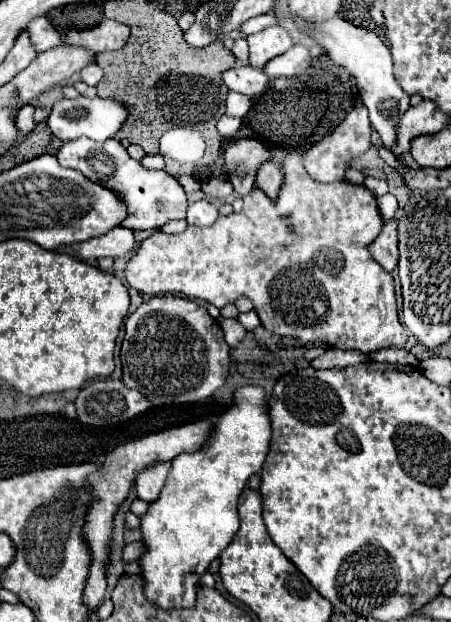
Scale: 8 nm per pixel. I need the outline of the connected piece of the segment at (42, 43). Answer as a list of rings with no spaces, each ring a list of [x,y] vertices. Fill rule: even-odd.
[[[46,16],[34,18],[28,24],[28,32],[30,32],[32,42],[34,42],[34,48],[38,52],[44,52],[44,50],[50,50],[50,48],[56,48],[56,46],[62,44],[60,34],[54,30],[54,26],[50,24],[50,20]]]

